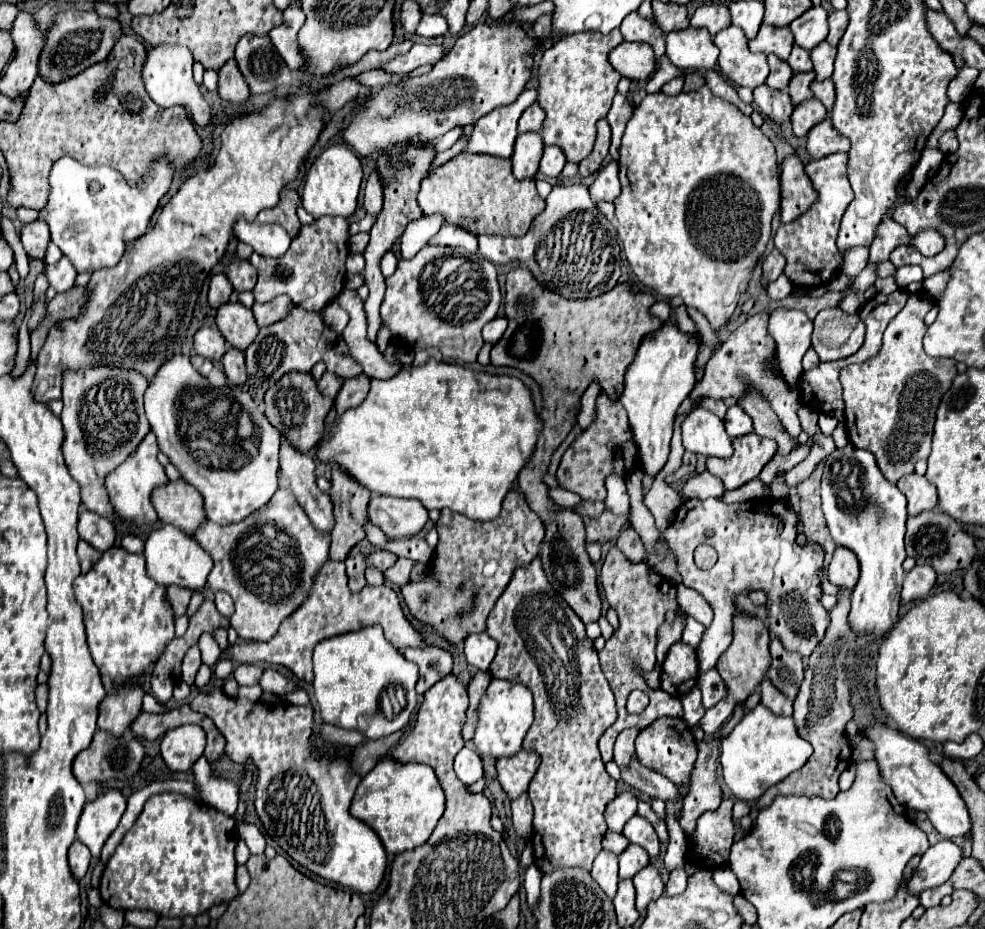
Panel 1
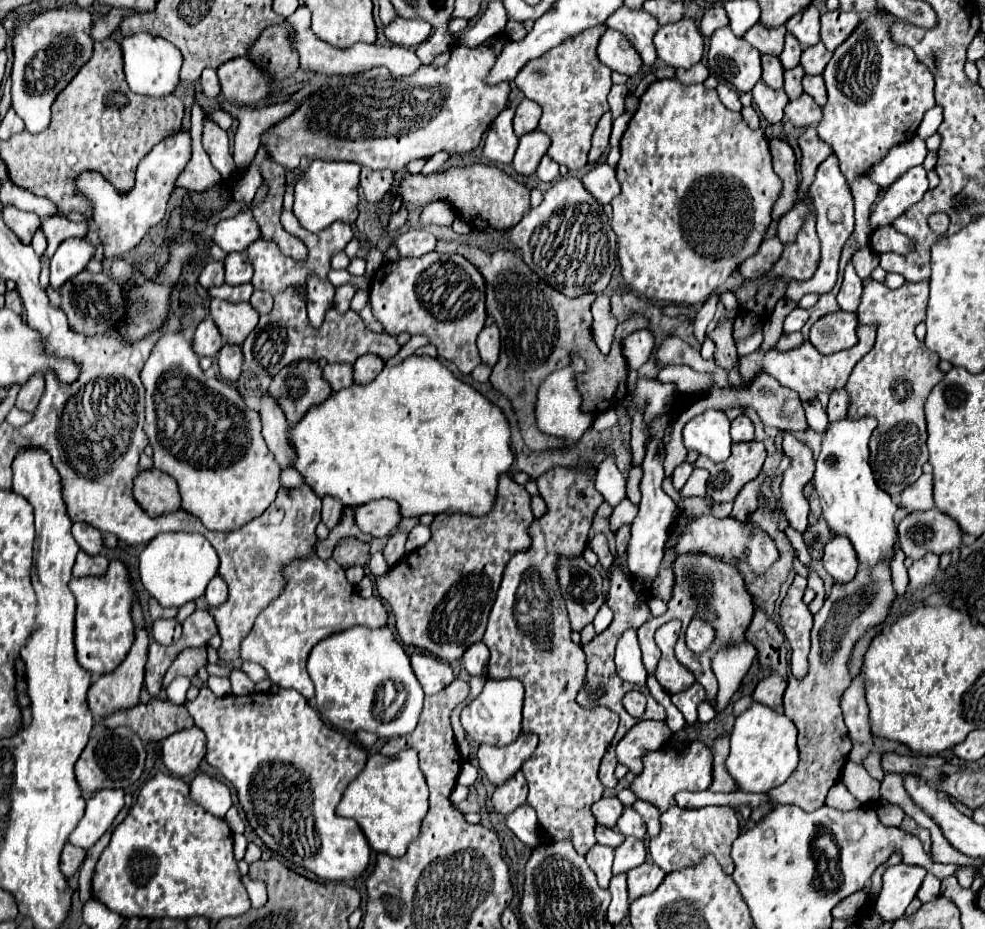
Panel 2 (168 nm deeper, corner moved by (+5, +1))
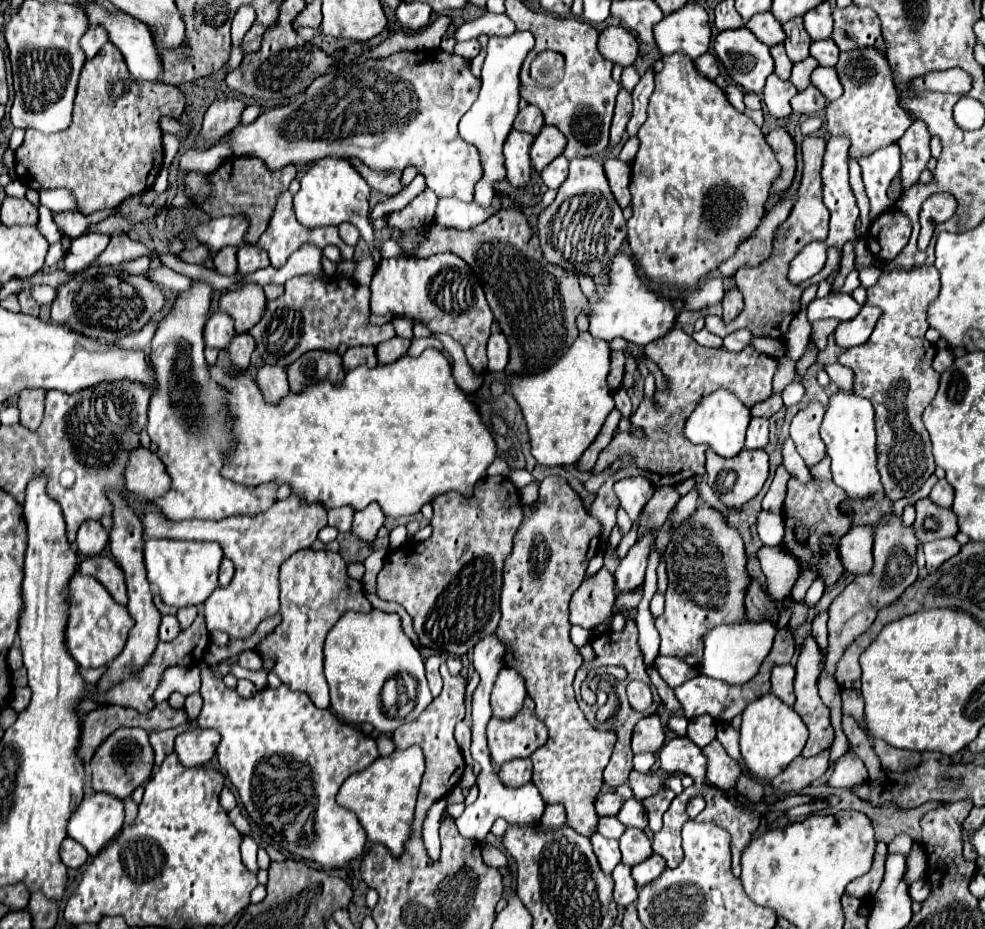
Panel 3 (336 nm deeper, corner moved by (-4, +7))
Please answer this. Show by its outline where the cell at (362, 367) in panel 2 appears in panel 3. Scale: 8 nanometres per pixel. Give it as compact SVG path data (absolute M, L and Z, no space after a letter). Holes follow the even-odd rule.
M392 337L378 345L378 363L394 363L408 351L408 341L402 337Z

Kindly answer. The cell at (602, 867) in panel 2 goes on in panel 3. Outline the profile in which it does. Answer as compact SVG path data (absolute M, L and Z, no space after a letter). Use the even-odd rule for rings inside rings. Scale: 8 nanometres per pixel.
M594 833L592 837L592 847L594 853L598 857L598 863L602 867L602 871L606 875L610 875L614 871L614 867L620 863L620 849L618 849L618 841L614 839L606 839L600 833Z

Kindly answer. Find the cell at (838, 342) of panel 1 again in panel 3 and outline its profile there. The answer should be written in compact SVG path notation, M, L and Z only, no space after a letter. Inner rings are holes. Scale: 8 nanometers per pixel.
M864 305L862 311L850 319L850 321L844 321L838 325L836 329L836 343L842 347L842 349L848 349L848 347L854 347L854 345L864 345L870 335L872 335L872 329L876 327L876 321L880 317L880 309L878 307L870 307L870 305Z

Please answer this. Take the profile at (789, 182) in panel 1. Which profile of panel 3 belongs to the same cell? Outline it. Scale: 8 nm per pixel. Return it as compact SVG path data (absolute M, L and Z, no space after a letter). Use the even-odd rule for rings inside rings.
M774 129L766 135L766 143L772 147L778 163L780 163L780 175L778 179L772 183L772 193L784 193L792 179L794 179L794 171L796 171L796 147L792 137L784 131L784 129Z

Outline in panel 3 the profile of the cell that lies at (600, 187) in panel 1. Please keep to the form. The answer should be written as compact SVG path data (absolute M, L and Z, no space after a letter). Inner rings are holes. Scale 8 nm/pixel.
M606 159L604 171L606 171L606 177L610 181L610 189L618 201L618 205L622 209L628 207L630 205L630 191L628 191L630 169L628 169L628 165L620 159Z

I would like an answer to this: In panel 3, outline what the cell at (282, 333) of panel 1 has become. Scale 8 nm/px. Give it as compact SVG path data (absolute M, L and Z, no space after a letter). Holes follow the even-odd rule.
M300 275L300 277L294 277L294 279L286 281L284 289L286 291L284 291L282 297L274 299L274 301L268 301L264 317L250 329L250 335L256 339L258 353L270 365L288 367L290 363L294 363L306 351L314 351L314 349L336 351L340 343L346 343L348 347L380 345L380 343L384 343L384 341L388 341L396 335L392 323L386 323L382 327L370 325L370 307L368 307L370 289L366 285L360 285L360 283L352 281L352 279L332 277L332 279L326 281L320 275Z

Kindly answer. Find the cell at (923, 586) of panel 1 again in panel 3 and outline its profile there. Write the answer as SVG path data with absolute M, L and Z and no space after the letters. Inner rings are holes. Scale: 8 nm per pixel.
M954 537L952 539L938 539L934 543L924 543L922 551L926 555L928 571L938 569L944 561L954 557L958 553L958 549L960 549L960 545L958 545L958 541Z

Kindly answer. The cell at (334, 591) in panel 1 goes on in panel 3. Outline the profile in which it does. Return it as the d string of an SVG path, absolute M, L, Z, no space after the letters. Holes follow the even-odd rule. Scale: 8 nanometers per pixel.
M302 549L284 561L280 569L280 615L282 623L272 635L268 635L260 645L258 653L268 653L276 659L274 673L292 691L302 691L318 709L330 707L328 683L324 677L324 639L336 621L346 613L346 591L348 591L348 611L370 613L372 605L362 595L362 583L350 579L346 573L346 563L338 553Z

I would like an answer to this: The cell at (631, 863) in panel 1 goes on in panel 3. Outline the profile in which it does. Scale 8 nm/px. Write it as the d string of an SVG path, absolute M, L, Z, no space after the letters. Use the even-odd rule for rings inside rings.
M626 829L624 835L620 837L620 851L622 851L622 863L634 867L652 855L650 839L640 829Z

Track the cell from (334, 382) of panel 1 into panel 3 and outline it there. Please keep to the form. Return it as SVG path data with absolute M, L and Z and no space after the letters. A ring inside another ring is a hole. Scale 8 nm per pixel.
M364 345L348 349L342 359L344 359L346 371L350 371L350 369L354 369L358 365L370 365L370 367L374 367L378 363L378 359L376 359L376 347L364 347Z

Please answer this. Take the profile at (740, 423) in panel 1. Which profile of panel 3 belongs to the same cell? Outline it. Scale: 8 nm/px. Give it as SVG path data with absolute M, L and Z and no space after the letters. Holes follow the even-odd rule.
M752 417L746 433L746 449L764 449L768 443L768 419Z

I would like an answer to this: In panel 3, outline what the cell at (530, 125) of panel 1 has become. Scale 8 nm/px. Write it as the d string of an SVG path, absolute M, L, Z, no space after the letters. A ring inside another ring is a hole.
M526 105L524 109L520 109L518 117L514 119L514 129L516 131L526 131L530 135L538 135L542 127L544 127L542 111L534 105Z

